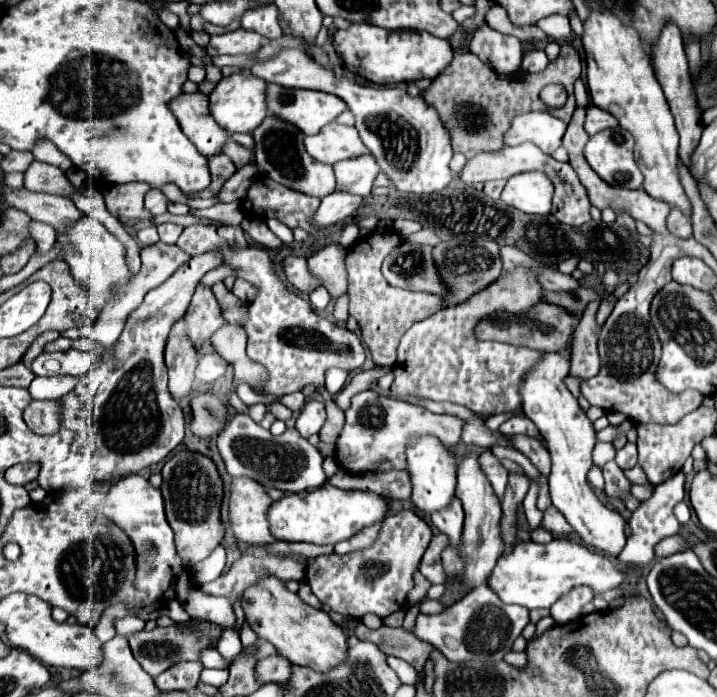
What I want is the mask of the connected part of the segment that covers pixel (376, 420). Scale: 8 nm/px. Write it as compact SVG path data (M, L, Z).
M363 391L351 399L351 407L345 411L345 427L337 439L335 459L341 465L341 469L351 475L375 471L381 463L391 463L393 469L405 469L407 467L405 451L407 441L411 441L411 437L433 435L443 443L443 447L451 449L461 441L461 433L463 419L459 417L437 415L399 399L381 397L373 391Z

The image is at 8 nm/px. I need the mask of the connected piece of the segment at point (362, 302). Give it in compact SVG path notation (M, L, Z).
M379 227L371 231L365 237L359 237L359 241L347 249L345 265L347 265L347 277L349 277L349 315L357 319L363 333L361 339L365 347L369 349L375 365L393 367L397 357L397 345L401 335L415 323L425 317L431 317L437 311L437 295L431 293L413 293L405 289L391 287L383 273L381 263L383 259L401 245L401 237L395 229Z

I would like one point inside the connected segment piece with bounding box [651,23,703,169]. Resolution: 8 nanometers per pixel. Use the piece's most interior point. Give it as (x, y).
(669, 61)

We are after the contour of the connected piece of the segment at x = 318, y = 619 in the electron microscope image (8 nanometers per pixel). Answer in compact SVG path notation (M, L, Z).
M267 577L243 593L243 611L257 637L273 643L275 649L293 665L309 667L317 673L329 673L335 665L343 665L343 661L347 661L345 631L331 621L327 611L303 603L295 593L285 589L283 581L275 577Z

